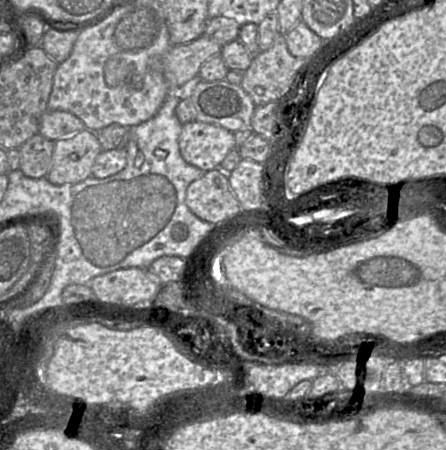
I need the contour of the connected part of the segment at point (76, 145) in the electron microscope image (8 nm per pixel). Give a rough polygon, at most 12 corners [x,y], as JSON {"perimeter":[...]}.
{"perimeter":[[87,128],[54,141],[46,178],[55,185],[92,176],[101,151]]}

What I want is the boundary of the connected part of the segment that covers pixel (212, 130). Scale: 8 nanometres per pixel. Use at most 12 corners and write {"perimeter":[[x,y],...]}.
{"perimeter":[[194,120],[179,150],[211,171],[236,148],[234,132]]}

